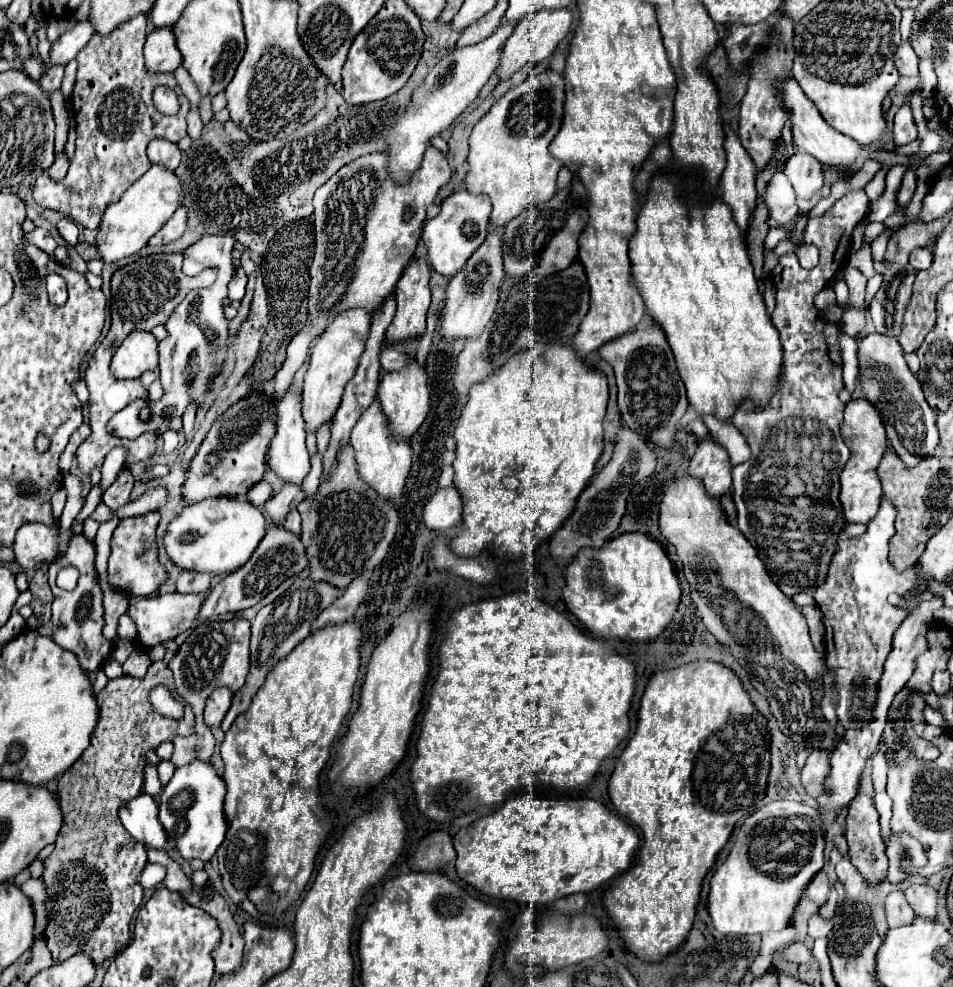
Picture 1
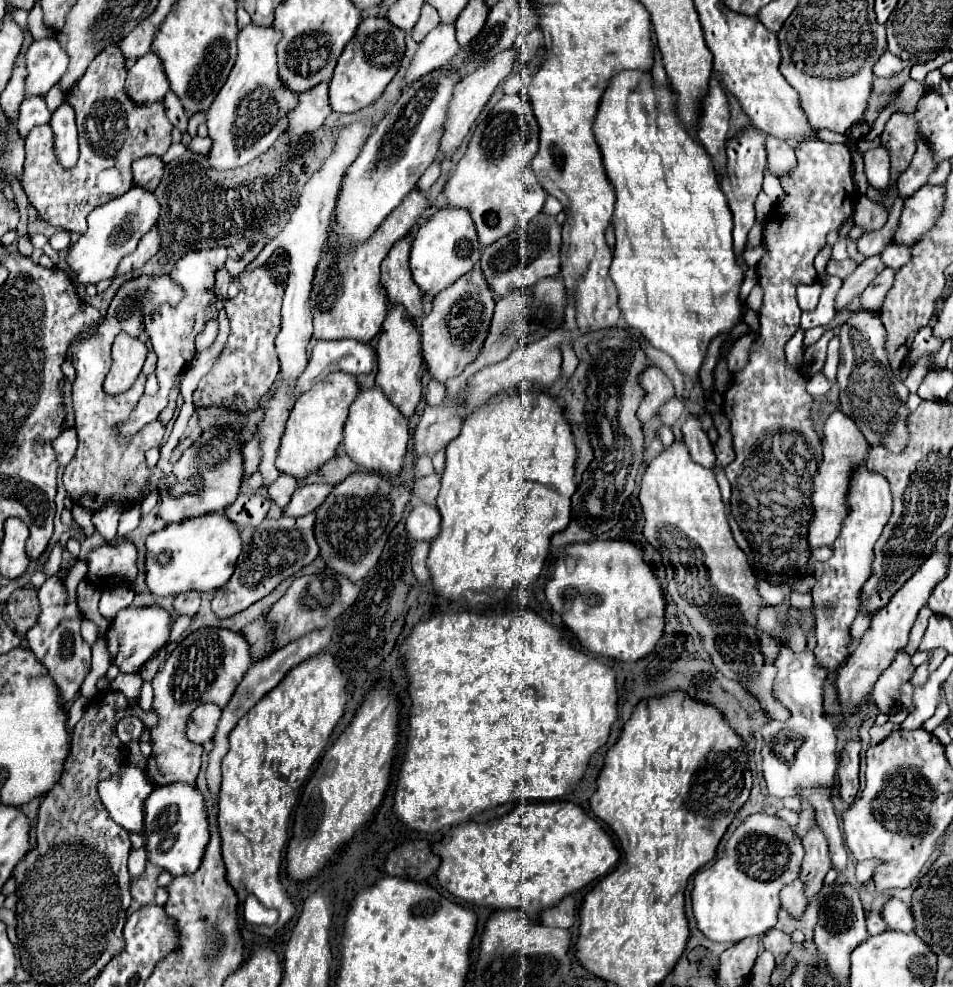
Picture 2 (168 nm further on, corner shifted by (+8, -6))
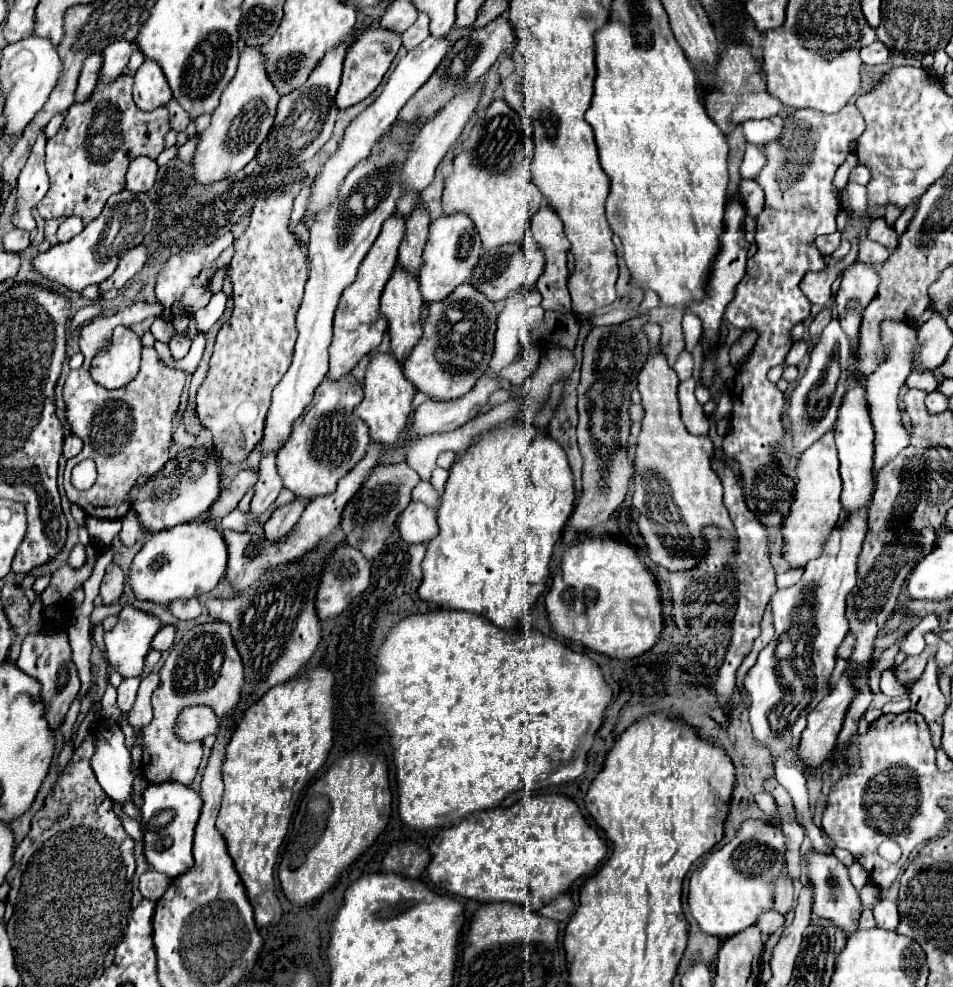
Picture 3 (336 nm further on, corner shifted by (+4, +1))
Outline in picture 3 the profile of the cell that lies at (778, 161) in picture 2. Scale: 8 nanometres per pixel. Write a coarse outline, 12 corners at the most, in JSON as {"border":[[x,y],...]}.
{"border":[[769,116],[743,122],[749,144],[761,148],[783,132],[783,118]]}

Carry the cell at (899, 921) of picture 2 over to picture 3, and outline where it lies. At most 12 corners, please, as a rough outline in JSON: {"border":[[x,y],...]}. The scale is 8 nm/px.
{"border":[[881,900],[873,906],[879,928],[895,930],[899,924],[897,904]]}

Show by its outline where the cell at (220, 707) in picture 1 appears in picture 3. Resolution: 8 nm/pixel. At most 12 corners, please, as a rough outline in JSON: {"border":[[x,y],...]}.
{"border":[[189,706],[177,716],[183,742],[215,734],[219,720],[209,706]]}

